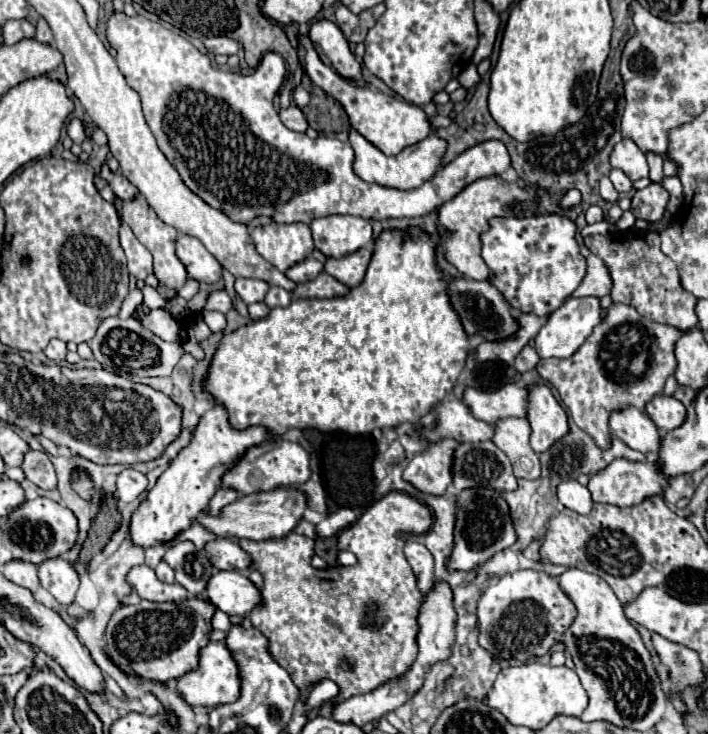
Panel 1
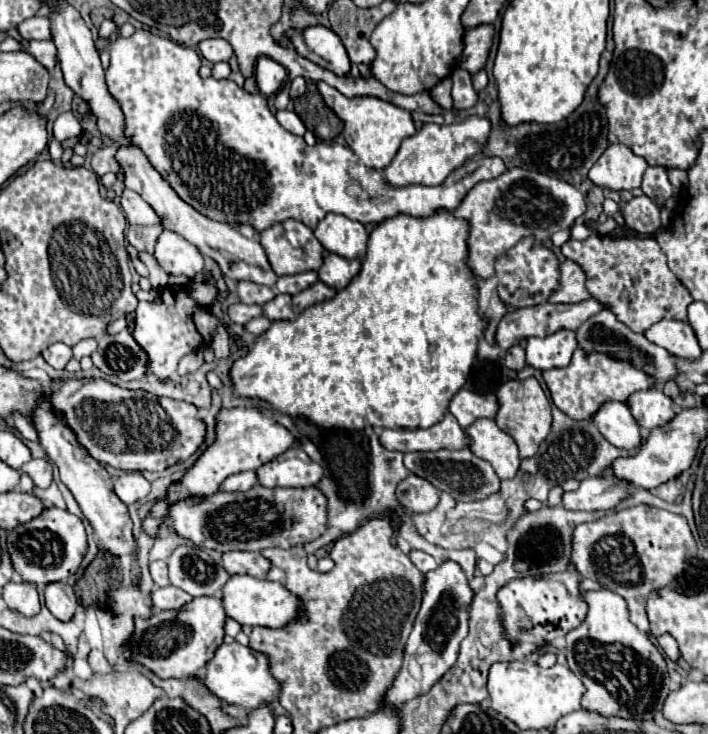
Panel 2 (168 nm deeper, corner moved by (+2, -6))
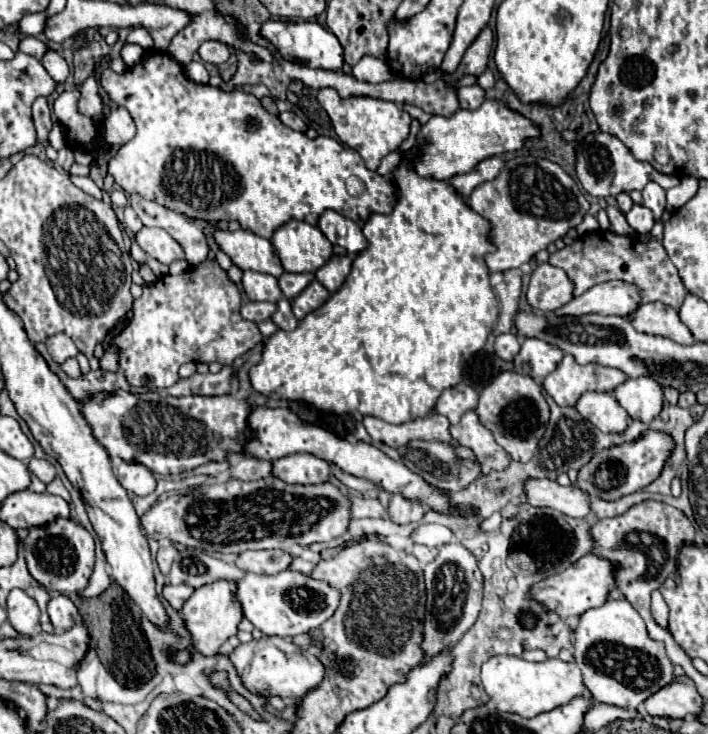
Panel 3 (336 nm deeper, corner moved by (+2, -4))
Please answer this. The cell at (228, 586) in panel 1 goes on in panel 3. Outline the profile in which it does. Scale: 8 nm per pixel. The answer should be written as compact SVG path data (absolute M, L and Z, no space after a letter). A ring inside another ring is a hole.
M284 570L280 574L252 574L248 572L238 580L238 602L242 604L244 616L262 632L280 638L292 638L298 634L316 632L338 608L340 596L336 588L330 588L324 580L314 580L310 574Z

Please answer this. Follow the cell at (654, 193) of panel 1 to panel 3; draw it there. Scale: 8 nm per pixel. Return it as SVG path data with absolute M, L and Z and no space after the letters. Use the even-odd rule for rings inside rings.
M632 206L632 210L626 214L626 220L638 234L648 234L654 226L652 212L644 206Z

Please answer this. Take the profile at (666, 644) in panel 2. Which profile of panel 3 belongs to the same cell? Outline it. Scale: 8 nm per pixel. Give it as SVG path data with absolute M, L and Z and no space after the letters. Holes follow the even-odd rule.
M658 590L652 592L652 616L662 628L668 628L668 606Z

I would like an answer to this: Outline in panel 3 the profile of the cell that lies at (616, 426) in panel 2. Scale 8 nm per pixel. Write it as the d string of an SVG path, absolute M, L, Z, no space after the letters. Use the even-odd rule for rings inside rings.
M584 392L576 410L602 432L624 432L628 426L628 412L606 392Z

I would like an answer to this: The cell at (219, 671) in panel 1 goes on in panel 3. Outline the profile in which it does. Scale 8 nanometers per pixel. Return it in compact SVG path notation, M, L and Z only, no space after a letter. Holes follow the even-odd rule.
M262 636L260 640L240 644L230 652L230 660L236 666L244 686L264 696L276 694L280 698L302 698L324 680L322 662L310 650L302 650L292 640L284 640L280 636Z

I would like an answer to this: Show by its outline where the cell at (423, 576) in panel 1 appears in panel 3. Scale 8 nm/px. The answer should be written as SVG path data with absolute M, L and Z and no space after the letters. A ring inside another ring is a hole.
M414 546L414 548L412 548L412 554L414 554L420 562L430 562L430 560L434 560L436 550L434 550L434 548L428 548L428 546Z

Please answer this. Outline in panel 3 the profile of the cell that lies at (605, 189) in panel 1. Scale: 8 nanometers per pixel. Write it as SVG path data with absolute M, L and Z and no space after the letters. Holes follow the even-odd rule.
M608 206L606 212L608 212L608 218L610 218L610 230L612 230L612 232L622 234L622 236L628 236L628 238L638 238L638 234L630 228L630 224L626 222L624 214L622 214L618 208Z

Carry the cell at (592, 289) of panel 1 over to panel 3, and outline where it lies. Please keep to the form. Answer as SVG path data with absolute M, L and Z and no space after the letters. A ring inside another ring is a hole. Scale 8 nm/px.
M546 262L532 272L526 298L532 308L540 308L542 312L554 312L572 300L572 290L574 286L568 280L566 272Z

